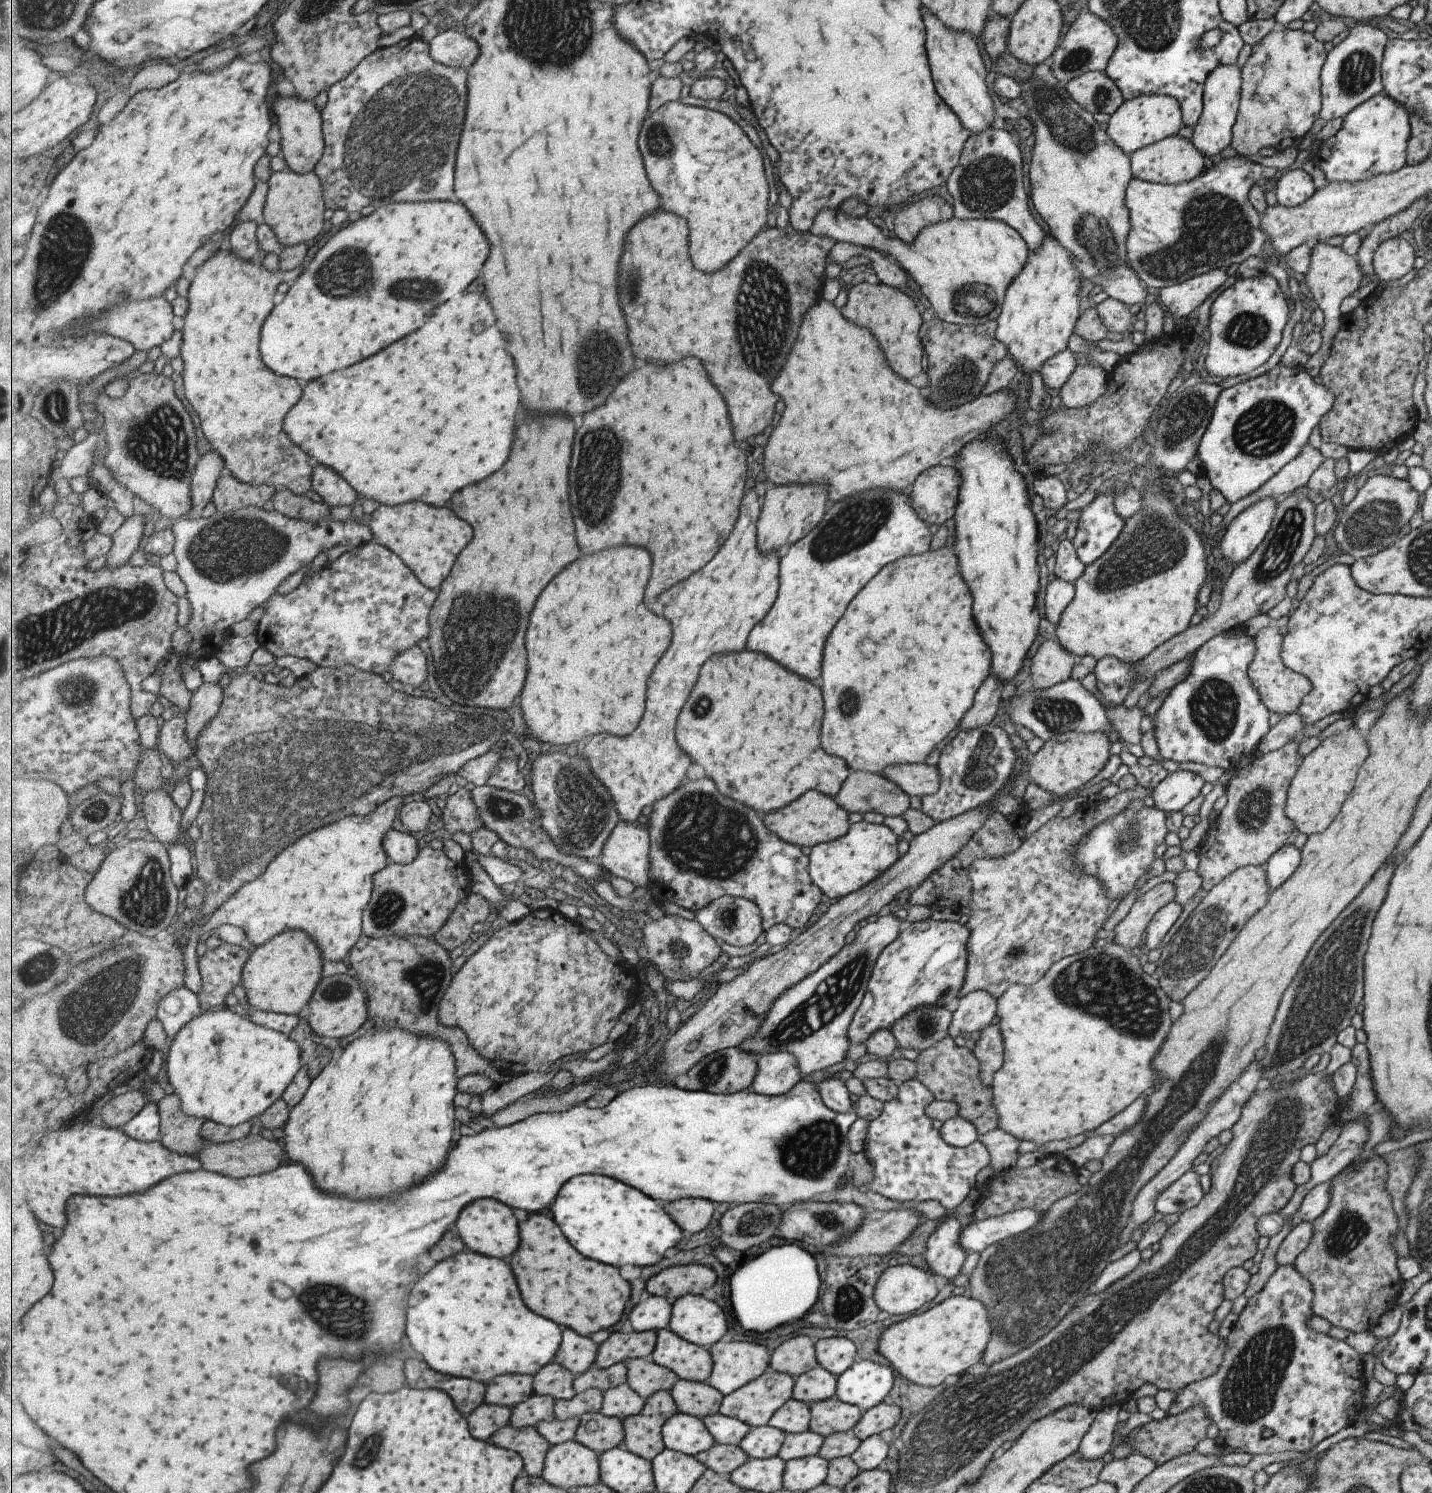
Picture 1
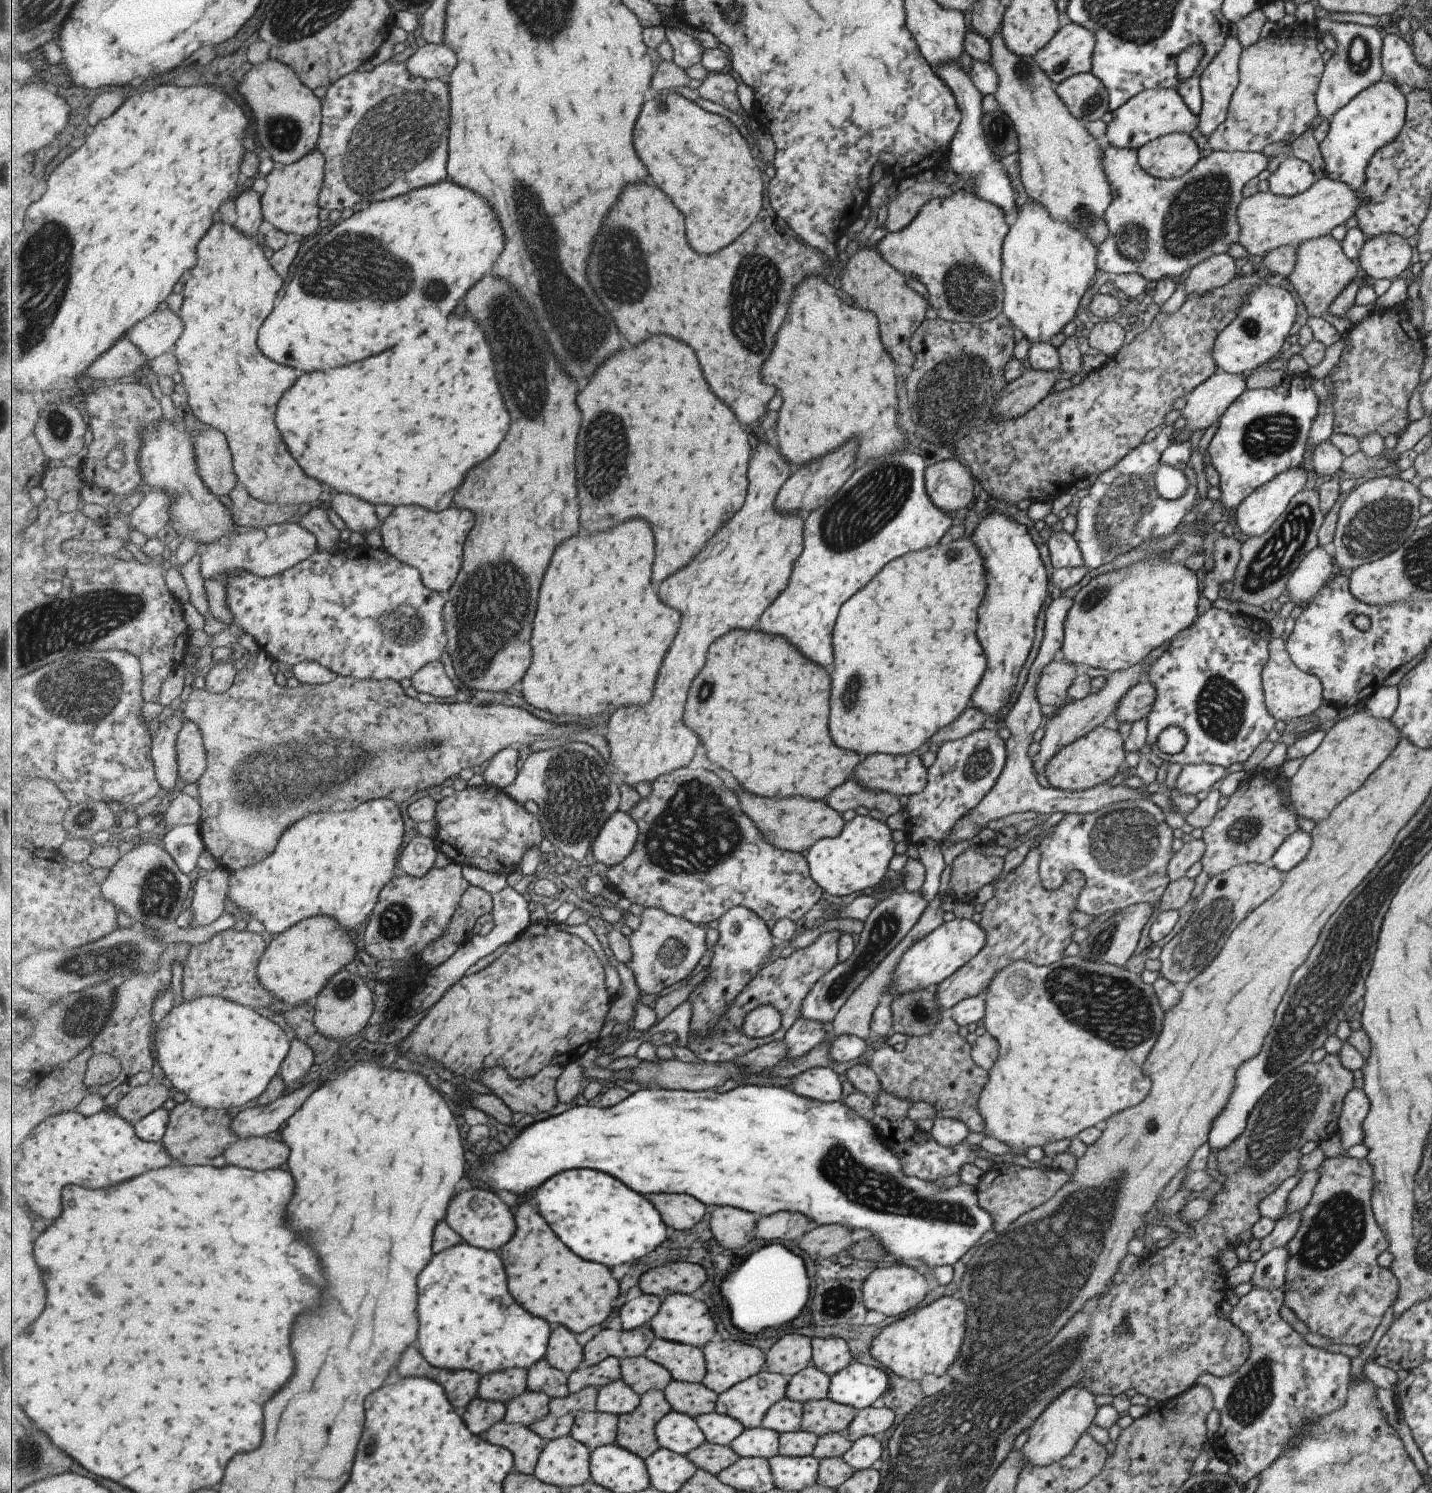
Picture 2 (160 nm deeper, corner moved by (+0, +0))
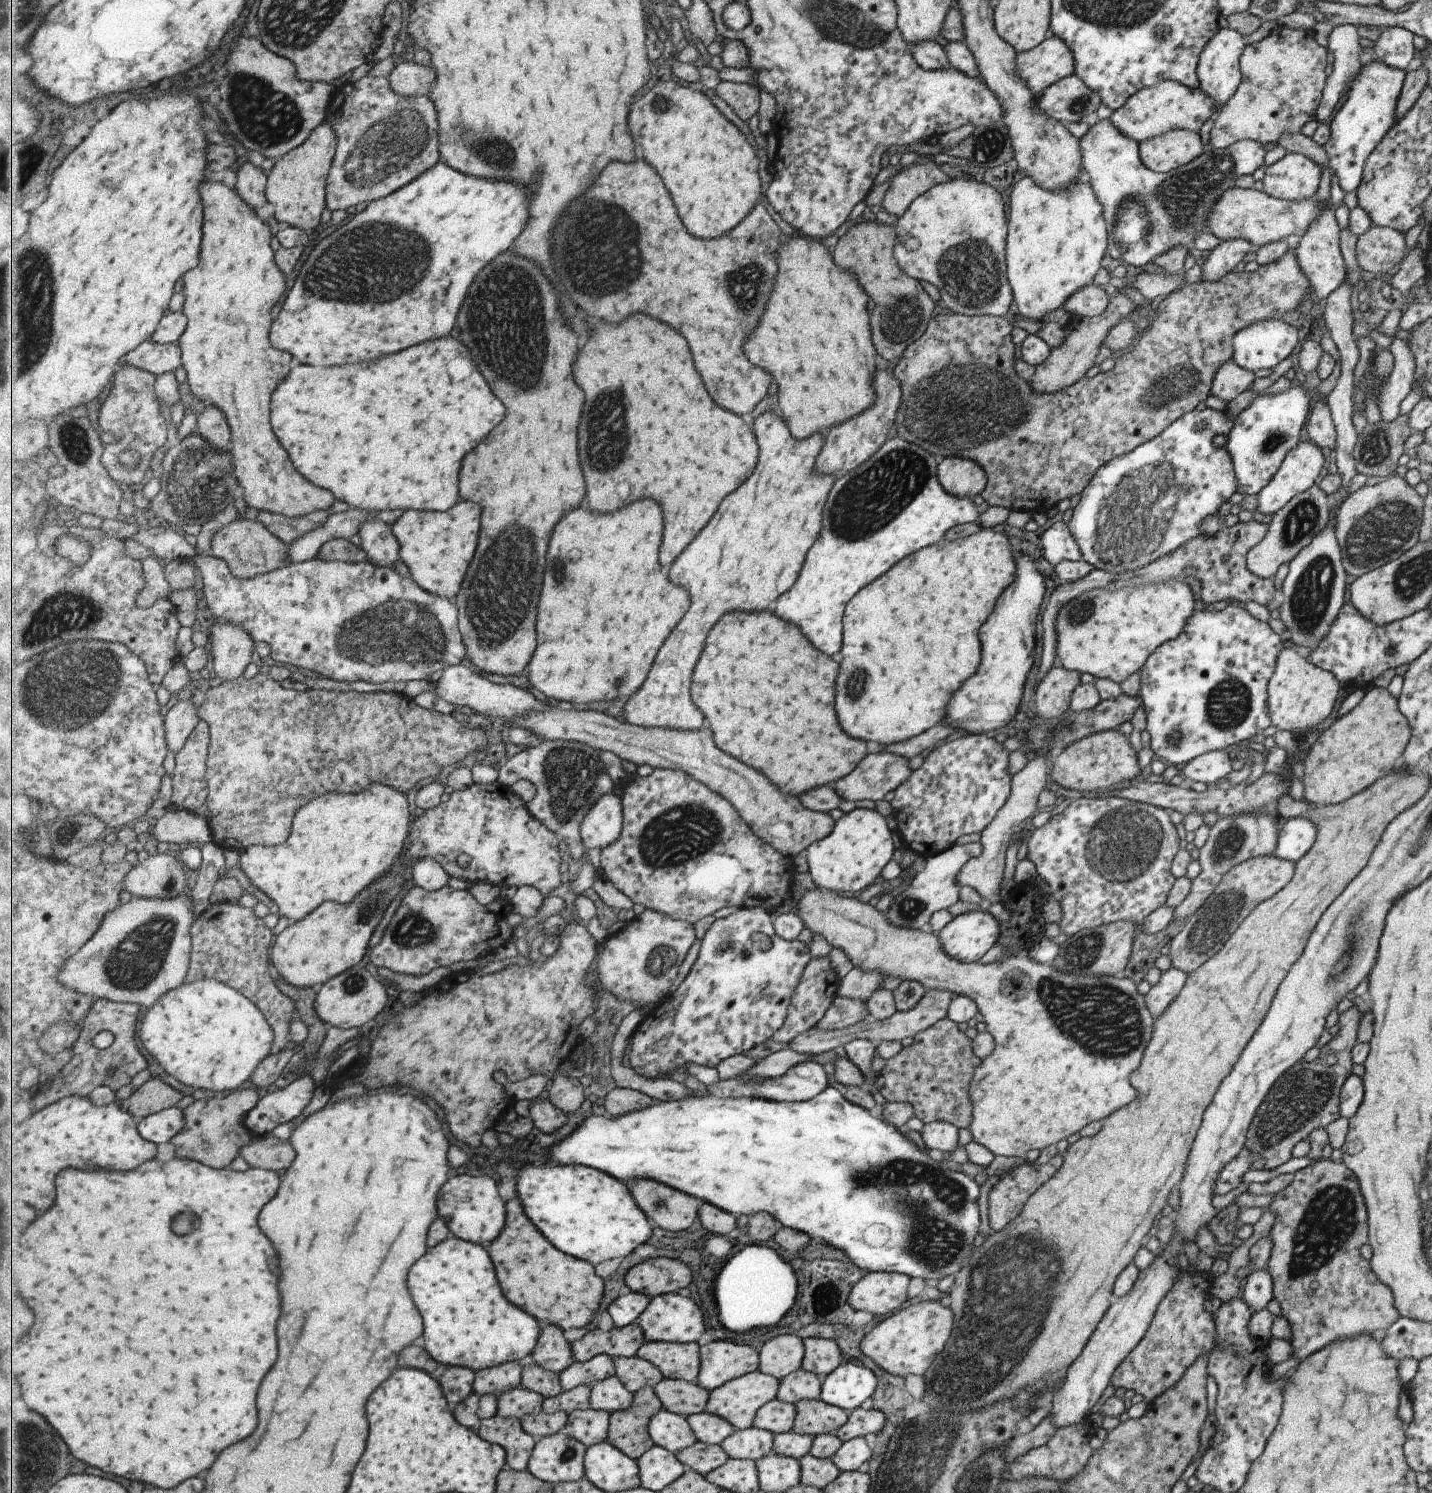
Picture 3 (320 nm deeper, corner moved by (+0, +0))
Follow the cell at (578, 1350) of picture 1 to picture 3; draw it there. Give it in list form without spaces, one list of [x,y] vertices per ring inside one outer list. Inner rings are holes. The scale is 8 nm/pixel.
[[[548,1324],[541,1331],[536,1350],[530,1361],[541,1365],[548,1371],[562,1373],[575,1362],[572,1344],[567,1342],[563,1329],[559,1325]]]

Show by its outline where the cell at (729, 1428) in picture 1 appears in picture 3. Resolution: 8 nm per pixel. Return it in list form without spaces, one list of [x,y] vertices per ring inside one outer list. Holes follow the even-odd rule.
[[[707,1411],[688,1416],[688,1421],[698,1440],[710,1445],[720,1445],[737,1429],[725,1417]]]

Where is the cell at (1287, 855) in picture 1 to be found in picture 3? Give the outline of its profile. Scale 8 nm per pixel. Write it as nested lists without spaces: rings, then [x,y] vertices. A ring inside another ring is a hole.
[[[1289,817],[1277,830],[1276,845],[1272,855],[1294,863],[1313,844],[1316,837],[1315,825],[1303,817]]]

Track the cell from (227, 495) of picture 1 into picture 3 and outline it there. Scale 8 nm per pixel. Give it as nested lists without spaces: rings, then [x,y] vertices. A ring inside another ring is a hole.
[[[322,510],[298,519],[290,519],[285,515],[261,511],[257,518],[273,534],[276,534],[283,542],[289,545],[302,536],[323,527],[324,524],[327,524],[329,517],[331,517],[331,514]]]

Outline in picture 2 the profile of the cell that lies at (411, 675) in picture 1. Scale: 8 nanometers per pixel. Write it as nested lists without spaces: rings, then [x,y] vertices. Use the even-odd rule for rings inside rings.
[[[443,662],[426,664],[411,678],[412,685],[419,691],[435,697],[453,698],[459,694],[459,687],[447,676]]]

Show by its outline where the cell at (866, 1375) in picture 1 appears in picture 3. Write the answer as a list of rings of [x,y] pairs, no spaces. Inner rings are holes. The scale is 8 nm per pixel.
[[[844,1361],[822,1378],[819,1399],[850,1412],[873,1394],[875,1380],[868,1368],[856,1361]]]

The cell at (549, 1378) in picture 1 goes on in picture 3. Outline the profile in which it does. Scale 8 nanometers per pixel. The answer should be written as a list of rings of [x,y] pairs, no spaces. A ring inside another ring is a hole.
[[[530,1360],[525,1363],[521,1386],[542,1394],[546,1399],[559,1396],[564,1391],[560,1373],[548,1371]]]

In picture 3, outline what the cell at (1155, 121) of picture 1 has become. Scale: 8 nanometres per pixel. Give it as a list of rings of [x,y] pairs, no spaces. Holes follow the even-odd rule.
[[[1164,80],[1135,91],[1108,118],[1118,131],[1139,143],[1173,129],[1187,129],[1197,133],[1201,124],[1216,114],[1215,106],[1214,100],[1198,86],[1192,89],[1174,80]]]

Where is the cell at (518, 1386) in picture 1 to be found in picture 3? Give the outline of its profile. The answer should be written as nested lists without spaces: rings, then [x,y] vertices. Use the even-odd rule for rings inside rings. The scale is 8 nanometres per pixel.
[[[513,1361],[486,1368],[476,1372],[474,1392],[477,1394],[494,1394],[501,1396],[521,1386],[525,1363]]]

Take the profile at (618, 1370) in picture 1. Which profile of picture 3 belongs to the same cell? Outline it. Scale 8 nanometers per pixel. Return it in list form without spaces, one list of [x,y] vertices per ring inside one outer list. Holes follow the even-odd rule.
[[[608,1354],[594,1356],[588,1361],[577,1361],[560,1373],[561,1386],[570,1391],[581,1385],[600,1383],[602,1380],[616,1376],[615,1358]]]

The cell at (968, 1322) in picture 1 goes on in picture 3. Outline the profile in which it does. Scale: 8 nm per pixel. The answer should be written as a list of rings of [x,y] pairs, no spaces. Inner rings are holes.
[[[920,1301],[916,1304],[908,1305],[906,1308],[890,1313],[886,1318],[875,1324],[869,1330],[868,1334],[864,1334],[860,1340],[859,1350],[885,1372],[893,1374],[893,1376],[902,1376],[908,1374],[917,1374],[921,1376],[927,1366],[931,1364],[931,1360],[935,1358],[937,1352],[941,1352],[941,1348],[945,1346],[945,1340],[951,1334],[951,1326],[953,1326],[953,1316],[947,1308],[939,1306],[938,1301]]]

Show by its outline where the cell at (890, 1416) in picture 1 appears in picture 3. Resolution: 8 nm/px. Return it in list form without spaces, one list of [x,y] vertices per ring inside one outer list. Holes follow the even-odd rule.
[[[861,1407],[848,1412],[847,1420],[836,1428],[834,1434],[841,1441],[862,1437],[865,1434],[875,1434],[885,1422],[885,1415],[879,1410],[864,1410]]]

